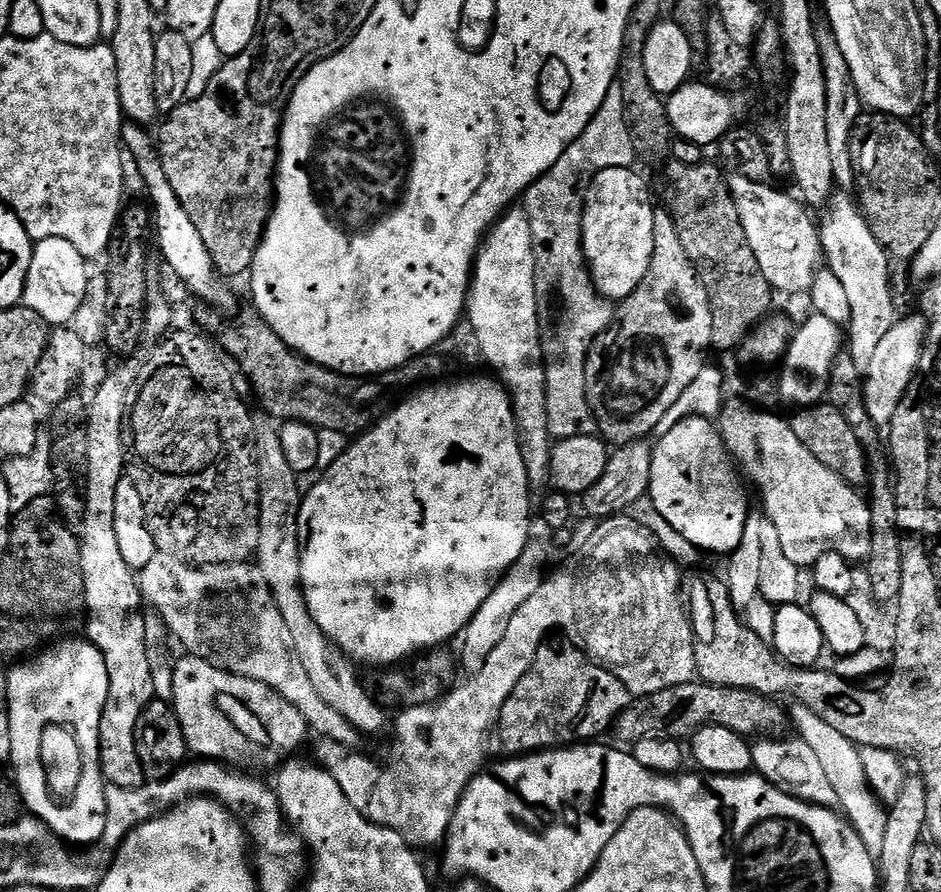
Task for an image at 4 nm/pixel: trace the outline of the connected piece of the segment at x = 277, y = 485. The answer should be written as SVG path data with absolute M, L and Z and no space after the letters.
M272 422L261 423L258 428L256 442L256 461L258 462L258 478L260 479L260 533L258 546L254 553L254 563L262 570L262 578L266 578L266 586L270 586L270 594L274 594L274 602L278 602L278 610L282 619L290 629L294 646L298 650L298 658L314 690L318 690L329 706L334 706L342 718L346 718L362 734L380 732L389 727L390 720L384 717L385 709L374 699L371 691L360 681L357 665L349 660L332 639L314 622L310 614L310 606L304 597L302 586L302 566L300 565L300 501L302 488L297 472L286 462L286 454L282 450L282 442L277 425Z

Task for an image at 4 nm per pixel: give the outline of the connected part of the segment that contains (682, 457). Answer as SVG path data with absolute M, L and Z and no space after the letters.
M691 416L655 441L648 496L658 514L678 534L707 546L712 540L712 528L739 530L746 526L750 505L739 475L733 457L724 447L719 427L709 417Z

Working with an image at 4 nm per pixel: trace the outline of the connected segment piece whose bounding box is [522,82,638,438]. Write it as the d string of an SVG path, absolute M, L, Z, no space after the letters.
M610 86L606 102L582 130L579 138L554 162L545 176L535 180L522 197L522 207L530 218L534 233L534 262L536 275L550 287L560 287L564 308L568 311L568 325L560 336L556 357L547 361L546 413L552 438L567 438L573 434L592 434L597 431L596 418L586 392L586 362L592 344L612 325L613 301L596 291L596 284L588 270L584 256L584 201L592 179L602 170L632 168L638 153L630 126L626 122L626 106L622 106L622 86Z

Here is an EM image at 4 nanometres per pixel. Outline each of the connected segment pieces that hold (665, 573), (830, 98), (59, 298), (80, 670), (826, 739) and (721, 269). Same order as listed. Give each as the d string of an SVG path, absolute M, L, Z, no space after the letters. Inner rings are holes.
M635 515L609 516L597 523L586 546L576 548L573 553L557 570L556 575L549 575L538 586L538 590L534 590L532 597L526 598L526 602L518 606L514 618L510 618L510 626L506 629L502 642L494 646L482 670L471 673L464 685L461 683L453 687L448 695L435 704L405 708L395 713L396 760L389 764L379 764L378 761L363 756L363 751L347 748L333 740L320 740L317 743L315 763L325 768L334 782L342 786L342 794L350 798L358 814L373 820L378 826L402 834L404 841L412 845L413 849L421 850L424 846L436 843L439 845L447 835L466 786L481 771L483 764L480 763L484 760L488 731L497 727L506 698L514 694L514 686L518 686L520 679L530 670L541 644L545 643L547 636L544 635L555 624L560 628L567 624L592 624L592 640L582 644L583 651L613 672L628 687L633 697L658 694L658 690L690 684L697 679L694 654L696 635L692 633L692 622L682 595L682 568L665 555L656 541L656 535L642 526Z
M827 22L816 27L818 46L822 50L822 70L826 74L826 135L830 145L830 159L834 165L834 178L837 185L844 190L855 189L856 171L852 157L852 132L862 115L860 95L850 78L850 66L846 66L846 57L842 46L838 46L832 26Z
M46 238L33 247L30 270L24 287L23 307L42 314L50 326L68 326L80 312L88 296L89 261L70 242L62 238Z
M61 638L9 671L10 768L13 768L11 771L24 807L33 817L44 823L64 844L89 846L98 843L106 830L106 781L100 772L100 723L110 678L106 674L106 662L92 641L76 639L80 638Z
M796 706L790 712L790 720L796 723L795 731L801 740L813 748L815 756L820 759L828 781L834 786L834 794L838 794L839 809L843 815L848 817L848 821L858 830L862 838L862 844L870 854L870 858L877 862L882 858L882 842L885 841L886 822L888 821L888 808L882 803L871 785L868 784L866 770L863 769L861 749L850 742L850 738L845 738L834 730L834 726L824 722L822 718L809 708Z
M703 162L698 165L670 163L668 168L668 184L672 189L668 192L666 207L671 212L678 226L678 238L682 238L682 246L686 246L686 254L700 273L700 280L706 286L712 311L712 348L715 351L728 352L739 349L740 343L748 337L748 333L769 315L774 290L770 282L766 282L766 274L762 274L762 266L758 266L758 258L754 258L754 250L750 250L750 242L746 242L746 230L742 230L742 222L738 218L738 206L734 206L732 191L728 189L725 173L720 173L714 165ZM698 206L712 206L712 212L698 212Z

